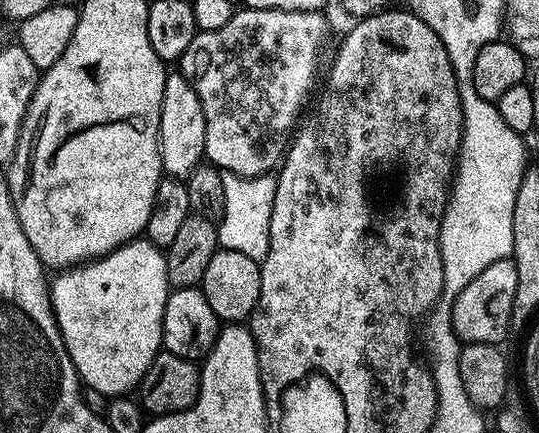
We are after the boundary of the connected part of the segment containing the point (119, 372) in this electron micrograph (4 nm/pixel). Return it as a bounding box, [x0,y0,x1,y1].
[50,240,171,396]

